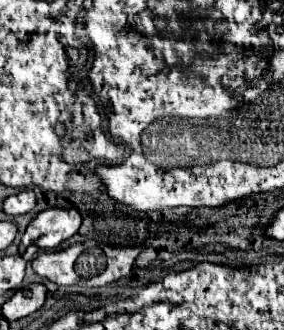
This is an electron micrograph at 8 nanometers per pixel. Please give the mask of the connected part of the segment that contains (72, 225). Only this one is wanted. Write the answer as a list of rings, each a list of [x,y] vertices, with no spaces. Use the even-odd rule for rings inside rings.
[[[46,209],[40,211],[28,225],[22,241],[24,245],[38,245],[42,249],[54,249],[64,239],[72,237],[82,225],[82,215],[78,209]]]

